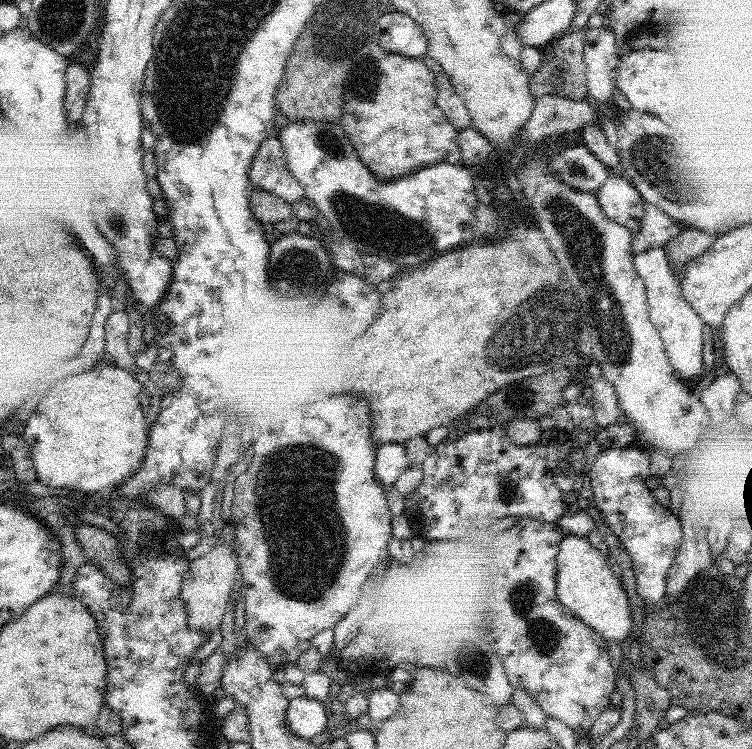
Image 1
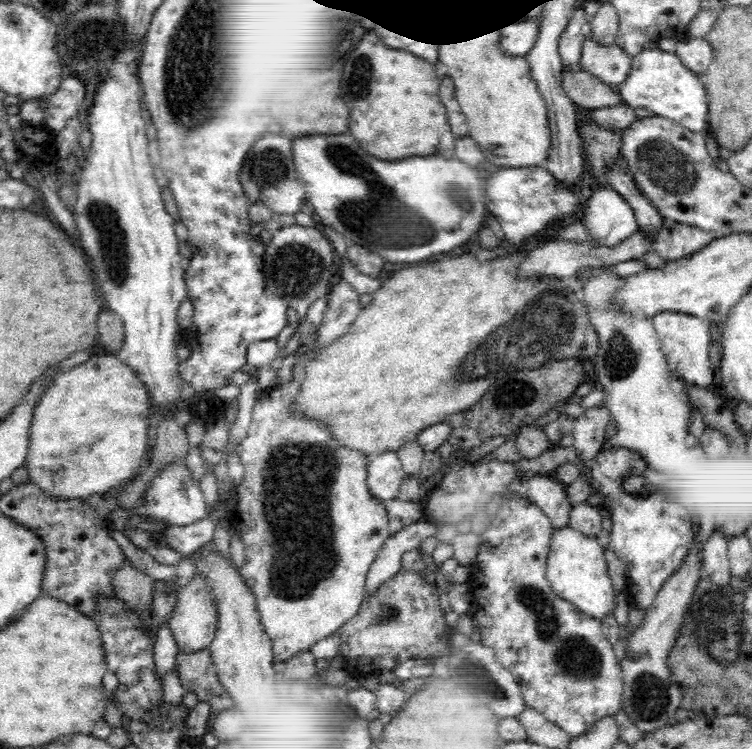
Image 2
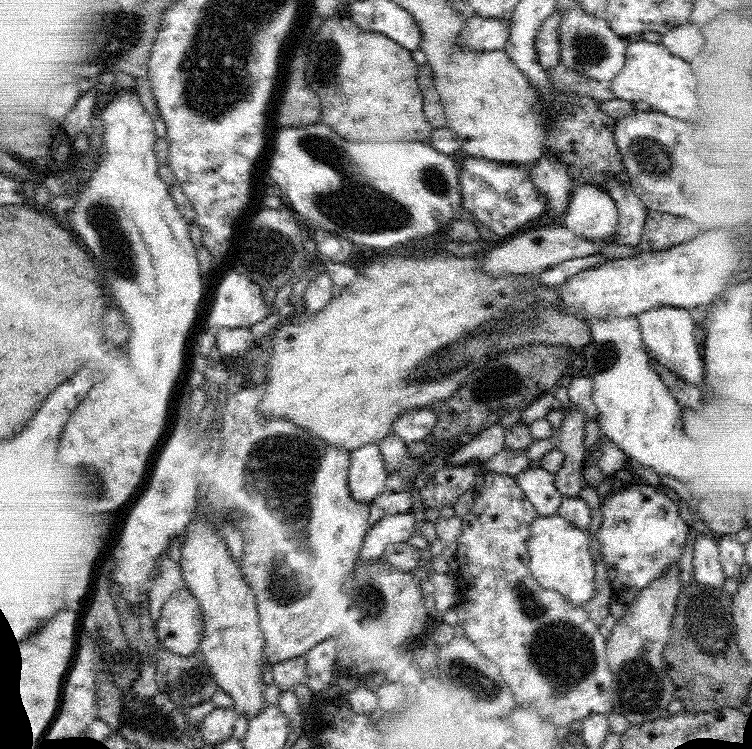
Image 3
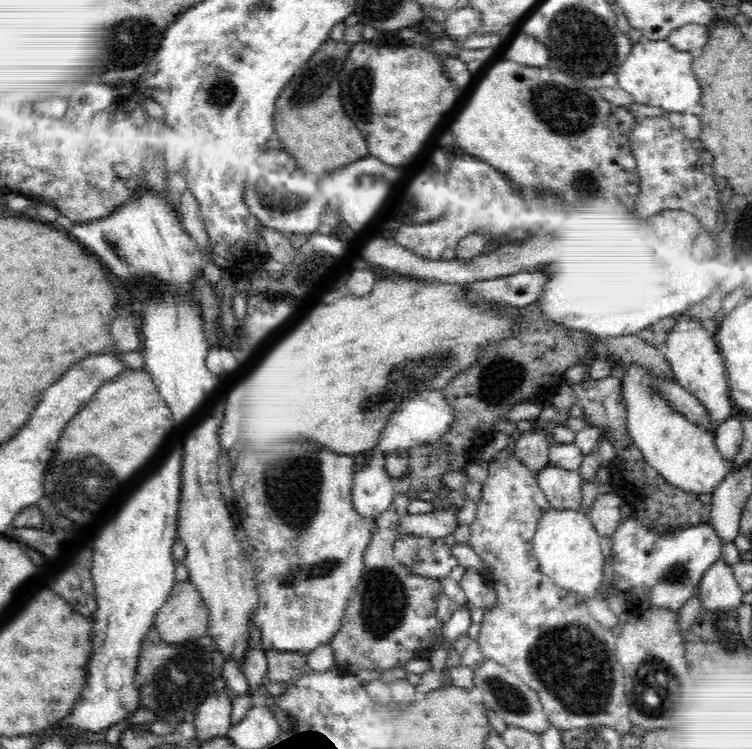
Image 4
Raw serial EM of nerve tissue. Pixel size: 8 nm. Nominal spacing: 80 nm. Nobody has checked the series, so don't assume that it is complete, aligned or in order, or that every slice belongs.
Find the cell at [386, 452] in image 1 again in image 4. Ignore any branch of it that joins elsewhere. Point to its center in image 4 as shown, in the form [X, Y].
[373, 488]

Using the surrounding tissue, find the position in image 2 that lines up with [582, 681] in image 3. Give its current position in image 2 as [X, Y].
[594, 689]

